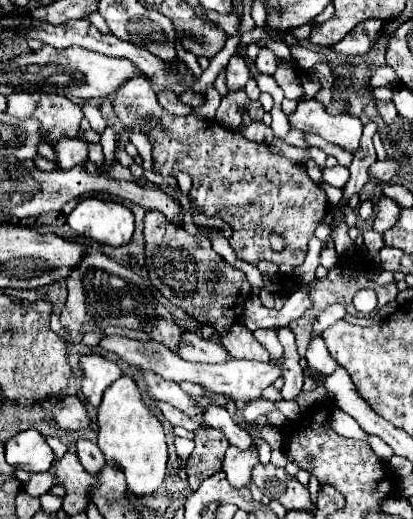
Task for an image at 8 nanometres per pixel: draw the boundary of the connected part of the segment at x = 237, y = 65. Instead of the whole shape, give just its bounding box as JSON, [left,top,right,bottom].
[226,57,250,89]

